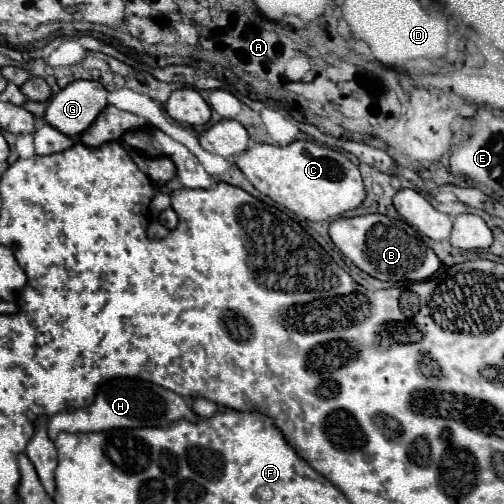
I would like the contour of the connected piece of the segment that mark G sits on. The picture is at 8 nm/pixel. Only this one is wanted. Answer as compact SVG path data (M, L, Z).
M74 80L62 88L48 104L46 122L66 136L86 132L108 106L108 90L96 80Z

